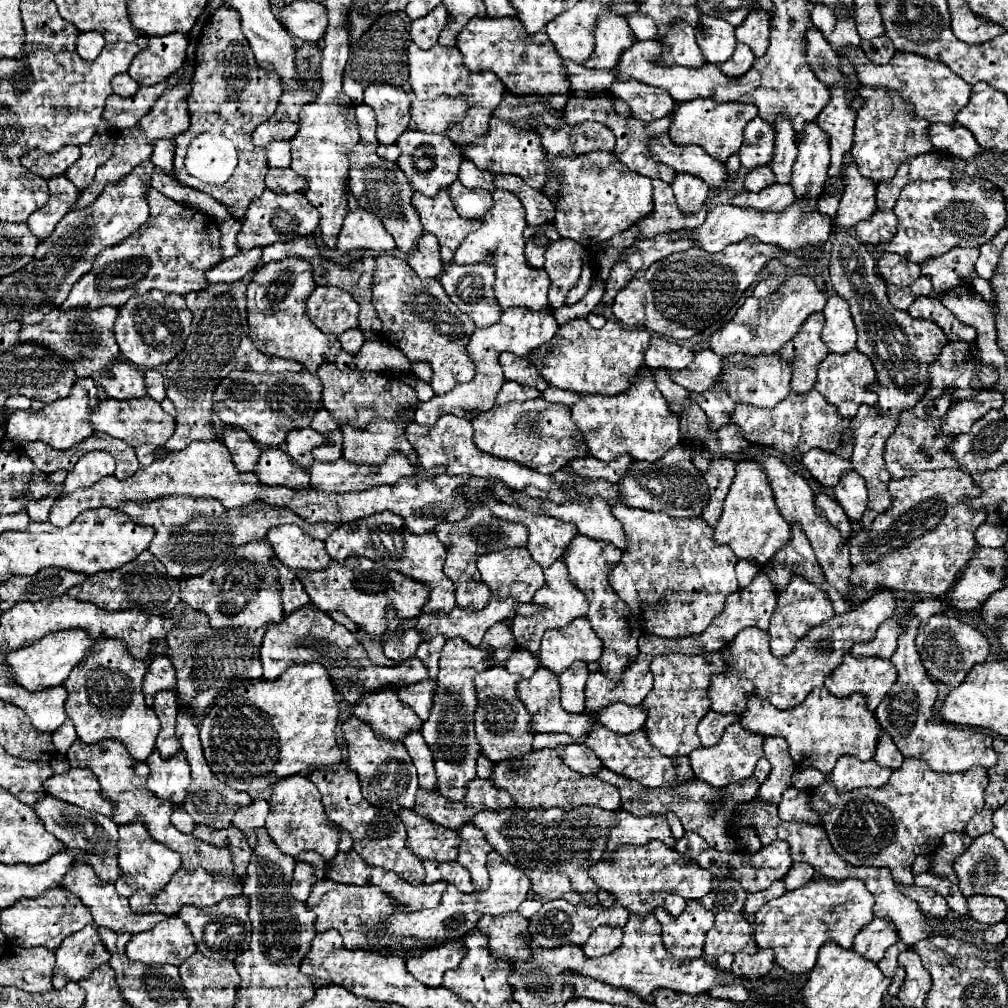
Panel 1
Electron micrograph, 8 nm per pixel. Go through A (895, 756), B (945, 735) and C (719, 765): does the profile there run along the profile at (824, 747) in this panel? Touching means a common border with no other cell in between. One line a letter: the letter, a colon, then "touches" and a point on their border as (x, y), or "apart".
A: touches (876, 745)
B: touches (877, 720)
C: touches (749, 731)

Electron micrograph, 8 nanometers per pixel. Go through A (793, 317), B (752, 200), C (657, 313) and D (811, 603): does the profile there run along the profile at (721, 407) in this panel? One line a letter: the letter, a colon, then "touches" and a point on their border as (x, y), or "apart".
A: touches (749, 354)
B: apart
C: apart
D: apart

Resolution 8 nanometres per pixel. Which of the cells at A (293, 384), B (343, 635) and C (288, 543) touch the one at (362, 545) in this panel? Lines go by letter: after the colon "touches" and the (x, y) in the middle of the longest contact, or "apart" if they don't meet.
A: apart
B: apart
C: touches (326, 550)

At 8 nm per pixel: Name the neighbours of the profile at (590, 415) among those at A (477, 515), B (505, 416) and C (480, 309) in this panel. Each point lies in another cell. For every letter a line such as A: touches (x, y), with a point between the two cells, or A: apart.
A: apart
B: touches (571, 418)
C: apart

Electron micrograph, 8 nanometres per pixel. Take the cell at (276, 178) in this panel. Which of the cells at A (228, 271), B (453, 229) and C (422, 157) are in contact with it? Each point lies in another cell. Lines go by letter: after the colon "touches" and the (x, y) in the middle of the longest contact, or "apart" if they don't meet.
A: apart
B: apart
C: apart

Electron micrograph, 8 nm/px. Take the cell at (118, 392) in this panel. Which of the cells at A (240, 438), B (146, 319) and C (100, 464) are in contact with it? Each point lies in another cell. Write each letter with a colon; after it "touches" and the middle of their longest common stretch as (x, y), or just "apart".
A: apart
B: touches (132, 363)
C: apart

